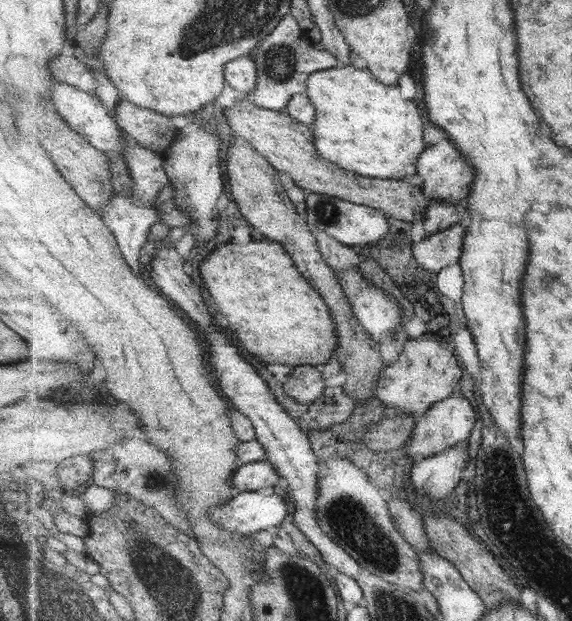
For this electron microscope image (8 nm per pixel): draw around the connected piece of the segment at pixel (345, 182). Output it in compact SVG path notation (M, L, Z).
M237 95L235 104L224 108L223 113L225 115L225 125L232 129L234 135L241 136L249 141L251 146L253 146L260 155L267 158L269 163L271 163L278 171L287 174L288 177L305 192L305 194L319 193L330 195L347 202L376 208L377 210L385 212L388 217L400 219L409 223L415 220L424 220L425 212L429 209L432 199L429 199L429 197L425 195L421 185L413 187L413 185L410 185L403 180L365 177L338 167L335 163L329 162L328 159L323 159L323 157L319 156L319 152L317 152L315 137L313 137L310 126L293 119L286 111L273 111L269 108L262 108L256 103L245 99L245 97Z

